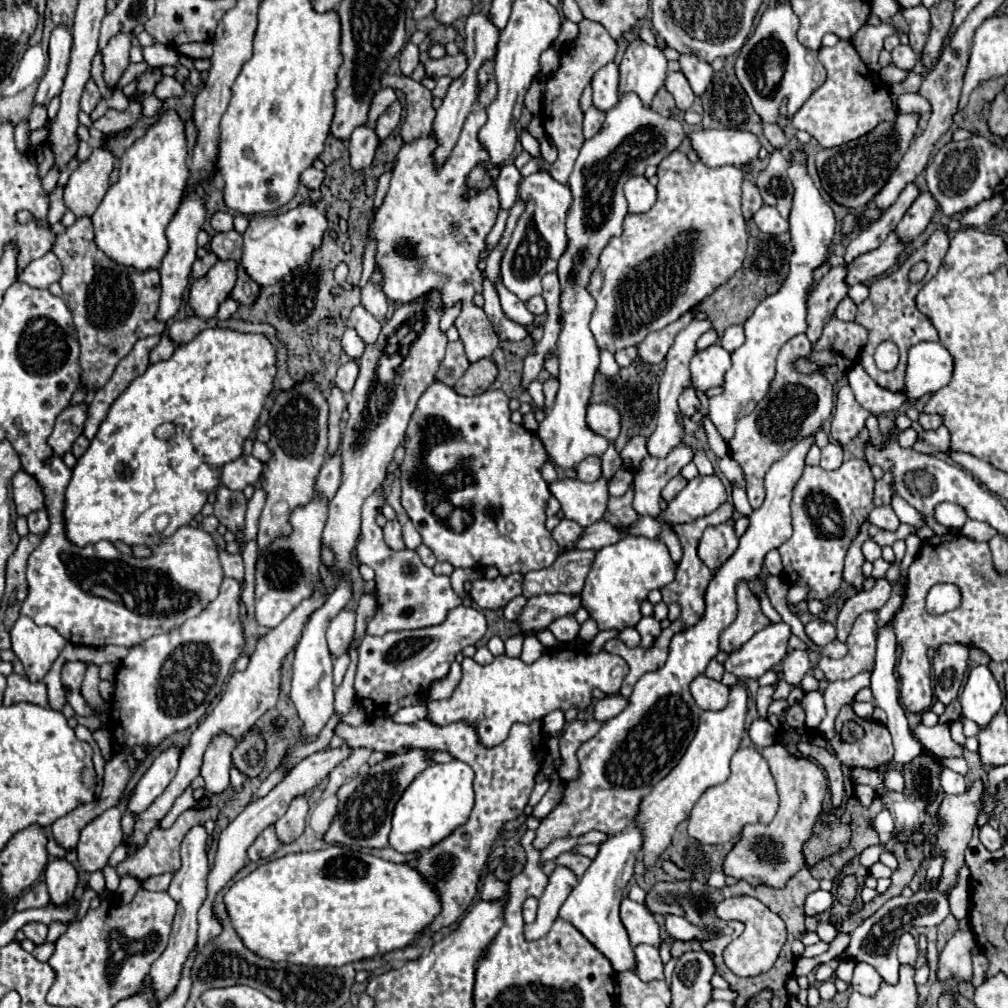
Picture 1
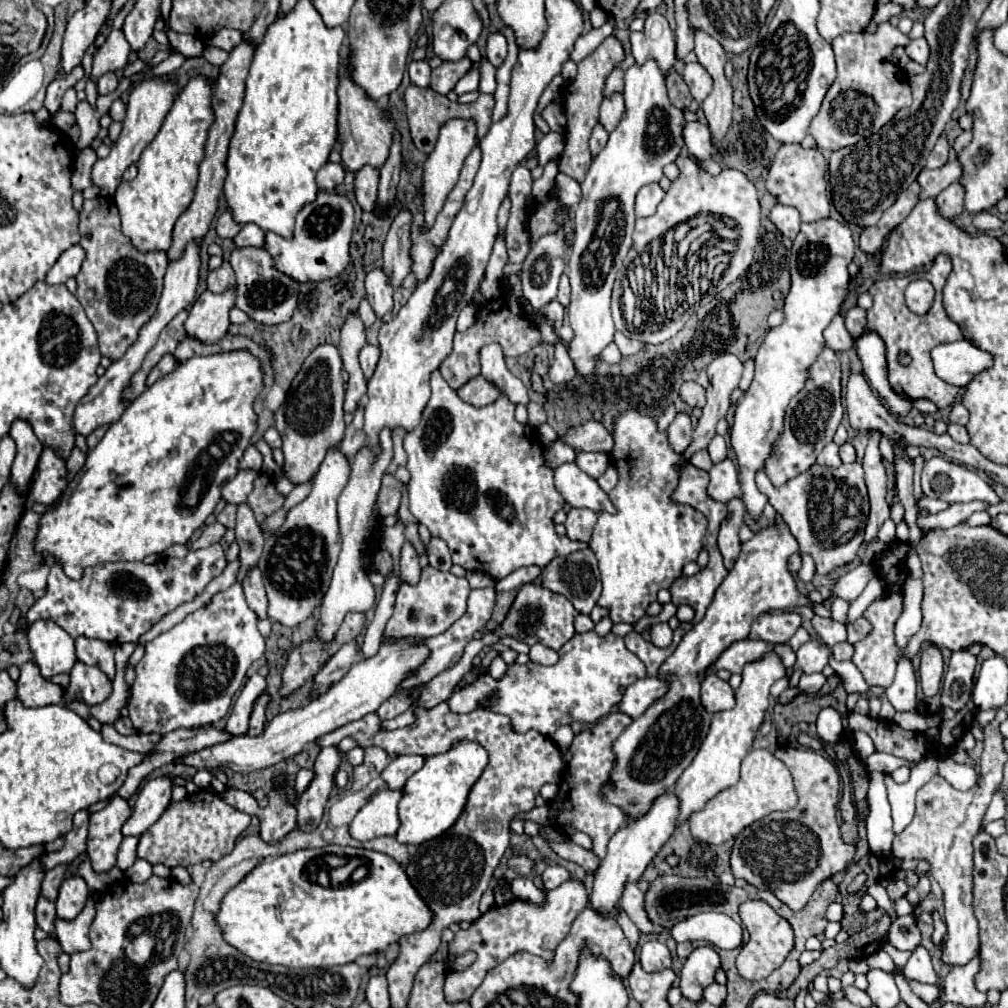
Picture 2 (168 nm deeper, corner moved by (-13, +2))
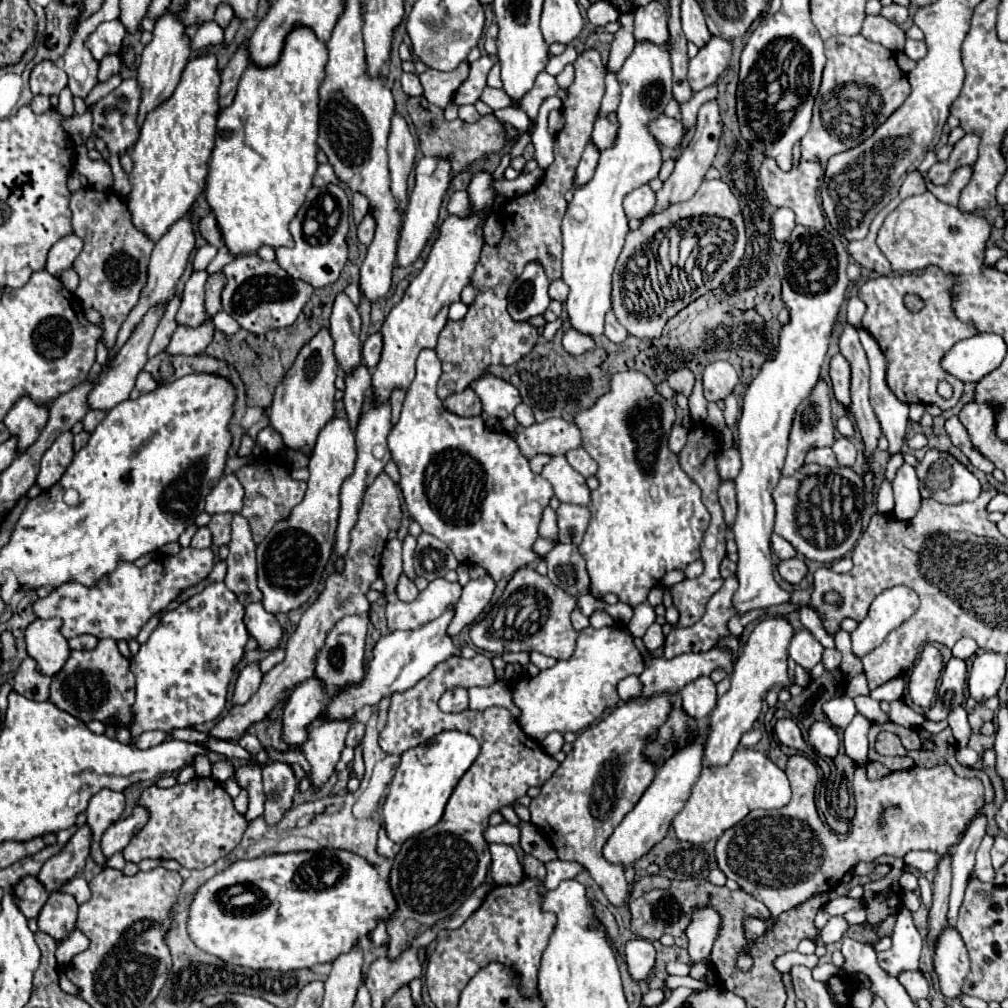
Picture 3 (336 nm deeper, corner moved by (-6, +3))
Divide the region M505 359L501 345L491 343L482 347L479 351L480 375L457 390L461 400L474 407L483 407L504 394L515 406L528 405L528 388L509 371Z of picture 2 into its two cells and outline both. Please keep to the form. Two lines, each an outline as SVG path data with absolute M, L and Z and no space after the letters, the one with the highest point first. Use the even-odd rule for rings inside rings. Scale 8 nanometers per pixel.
M497 343L485 345L479 351L480 375L491 381L515 406L528 405L530 398L524 382L509 371L503 348Z
M477 375L477 377L473 377L473 379L463 384L457 390L457 394L459 394L462 401L470 403L474 407L489 405L502 395L498 387L491 381L487 381L482 375Z

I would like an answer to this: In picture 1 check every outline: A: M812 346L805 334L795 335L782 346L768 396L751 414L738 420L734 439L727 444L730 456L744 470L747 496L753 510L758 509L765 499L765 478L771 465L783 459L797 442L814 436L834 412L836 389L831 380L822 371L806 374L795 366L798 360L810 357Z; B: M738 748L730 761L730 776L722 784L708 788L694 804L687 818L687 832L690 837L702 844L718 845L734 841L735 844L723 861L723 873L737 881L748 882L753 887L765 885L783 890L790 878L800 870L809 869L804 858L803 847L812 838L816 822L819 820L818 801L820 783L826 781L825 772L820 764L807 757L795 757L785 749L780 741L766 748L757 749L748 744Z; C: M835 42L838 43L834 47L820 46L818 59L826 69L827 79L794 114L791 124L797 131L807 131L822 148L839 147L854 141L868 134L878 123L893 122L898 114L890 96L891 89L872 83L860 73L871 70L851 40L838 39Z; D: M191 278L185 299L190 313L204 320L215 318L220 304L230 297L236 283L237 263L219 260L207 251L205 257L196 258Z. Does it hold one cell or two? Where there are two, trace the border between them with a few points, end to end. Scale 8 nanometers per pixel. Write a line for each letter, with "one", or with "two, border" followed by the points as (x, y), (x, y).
A: one
B: two, border (760, 749), (760, 754), (773, 776), (778, 808), (768, 822), (746, 824), (734, 841)
C: one
D: two, border (218, 259), (202, 277), (192, 280)

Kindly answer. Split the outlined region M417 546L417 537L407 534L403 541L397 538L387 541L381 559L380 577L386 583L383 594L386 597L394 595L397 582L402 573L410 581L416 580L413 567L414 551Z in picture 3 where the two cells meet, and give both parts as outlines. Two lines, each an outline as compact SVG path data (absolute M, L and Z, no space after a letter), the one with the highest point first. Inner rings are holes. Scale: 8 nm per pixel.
M407 534L403 538L403 573L409 577L410 581L416 580L416 573L413 567L414 551L417 546L417 537Z
M397 538L387 541L381 559L380 577L386 583L383 594L394 595L397 582L403 573L403 541Z

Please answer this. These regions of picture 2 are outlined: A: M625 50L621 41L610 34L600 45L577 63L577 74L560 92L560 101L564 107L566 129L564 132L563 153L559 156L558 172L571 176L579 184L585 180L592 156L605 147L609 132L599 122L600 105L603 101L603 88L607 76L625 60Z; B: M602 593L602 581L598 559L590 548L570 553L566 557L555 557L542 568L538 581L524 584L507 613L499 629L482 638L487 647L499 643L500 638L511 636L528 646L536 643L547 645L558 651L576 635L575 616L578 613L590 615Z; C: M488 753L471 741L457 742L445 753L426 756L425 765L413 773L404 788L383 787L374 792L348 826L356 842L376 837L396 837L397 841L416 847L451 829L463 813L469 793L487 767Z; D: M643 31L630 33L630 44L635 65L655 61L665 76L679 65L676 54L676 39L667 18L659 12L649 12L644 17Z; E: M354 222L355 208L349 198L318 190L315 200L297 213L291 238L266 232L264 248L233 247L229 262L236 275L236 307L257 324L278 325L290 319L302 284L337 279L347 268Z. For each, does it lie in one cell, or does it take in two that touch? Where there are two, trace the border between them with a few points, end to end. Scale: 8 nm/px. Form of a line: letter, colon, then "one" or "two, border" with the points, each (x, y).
A: two, border (598, 121), (593, 126), (587, 141), (589, 152), (592, 155)
B: two, border (538, 580), (544, 588), (563, 595), (578, 612)
C: two, border (403, 788), (397, 806), (399, 825), (396, 830), (396, 836)
D: one
E: two, border (264, 247), (273, 259), (273, 265), (301, 284)

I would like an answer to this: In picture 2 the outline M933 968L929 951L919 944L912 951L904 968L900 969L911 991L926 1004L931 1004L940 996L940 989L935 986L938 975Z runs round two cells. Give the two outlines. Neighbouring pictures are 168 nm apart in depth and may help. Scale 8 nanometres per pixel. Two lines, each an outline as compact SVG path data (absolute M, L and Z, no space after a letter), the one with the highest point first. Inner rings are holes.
M919 944L900 971L905 980L915 980L935 986L938 975L933 968L929 951Z
M907 980L907 984L911 987L911 991L925 1001L926 1004L931 1004L939 998L940 989L931 984L921 983L915 980Z

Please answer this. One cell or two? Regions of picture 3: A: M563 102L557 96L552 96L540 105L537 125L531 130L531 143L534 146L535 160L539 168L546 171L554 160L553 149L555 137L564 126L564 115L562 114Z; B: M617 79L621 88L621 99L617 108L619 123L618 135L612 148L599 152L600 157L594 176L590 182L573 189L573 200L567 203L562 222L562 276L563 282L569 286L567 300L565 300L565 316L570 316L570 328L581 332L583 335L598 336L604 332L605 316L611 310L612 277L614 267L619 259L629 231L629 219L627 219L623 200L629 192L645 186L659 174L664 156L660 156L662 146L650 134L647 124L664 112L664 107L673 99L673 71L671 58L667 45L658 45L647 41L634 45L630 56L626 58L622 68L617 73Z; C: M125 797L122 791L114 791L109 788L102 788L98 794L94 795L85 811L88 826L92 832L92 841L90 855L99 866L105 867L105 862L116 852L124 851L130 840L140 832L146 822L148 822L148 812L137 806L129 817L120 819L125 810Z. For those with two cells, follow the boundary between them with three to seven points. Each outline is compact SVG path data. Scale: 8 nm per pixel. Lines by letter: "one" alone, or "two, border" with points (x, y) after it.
A: two, border (560, 109), (552, 109), (546, 118), (547, 130), (554, 137)
B: one
C: two, border (119, 819), (114, 821), (99, 839), (98, 845), (106, 860)

